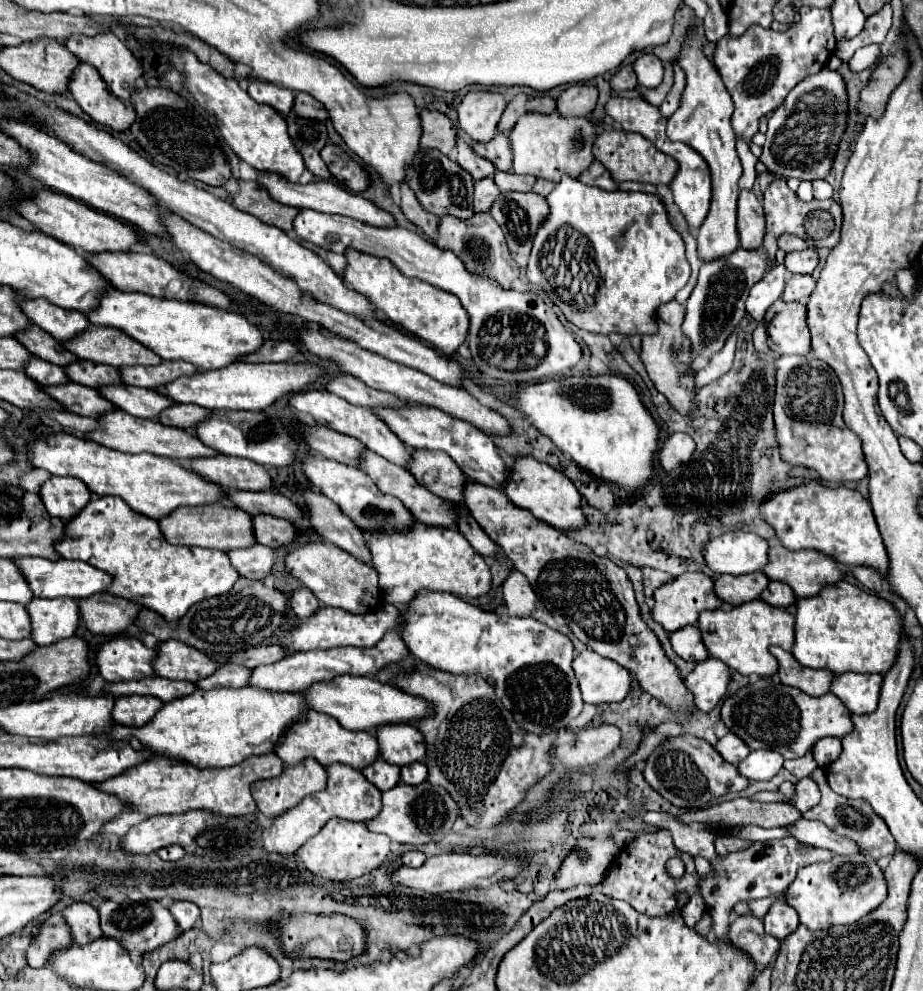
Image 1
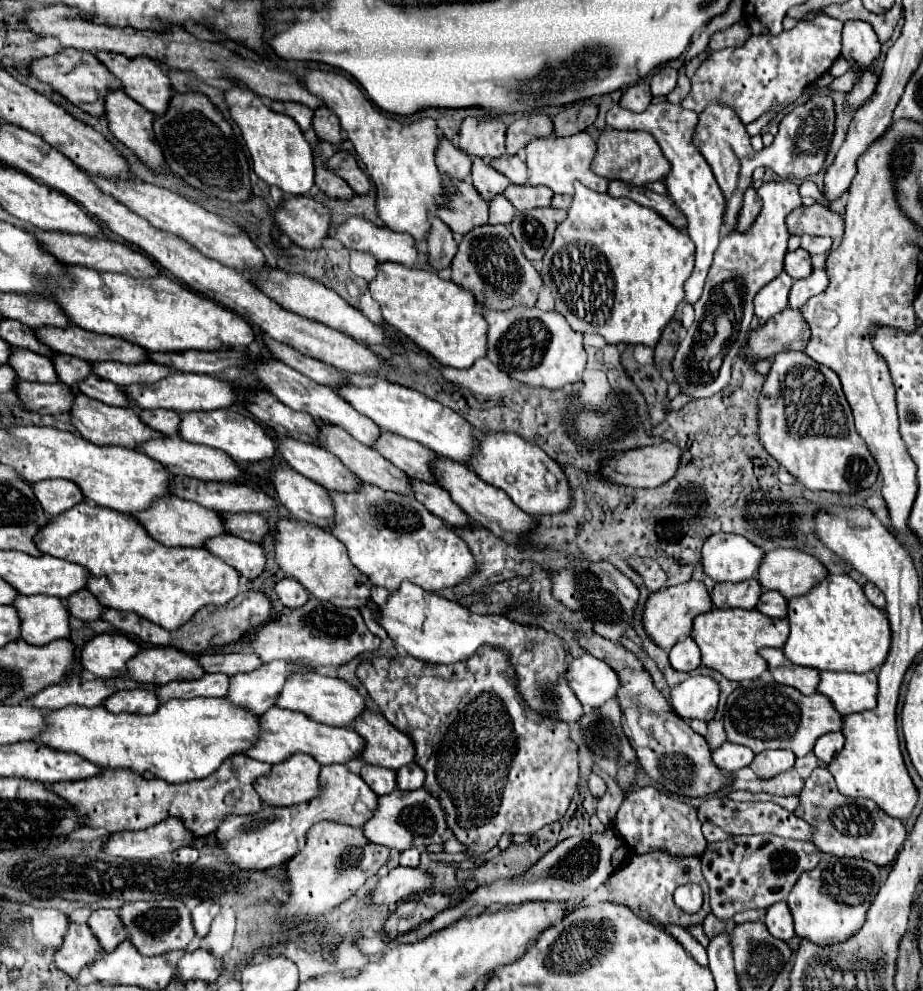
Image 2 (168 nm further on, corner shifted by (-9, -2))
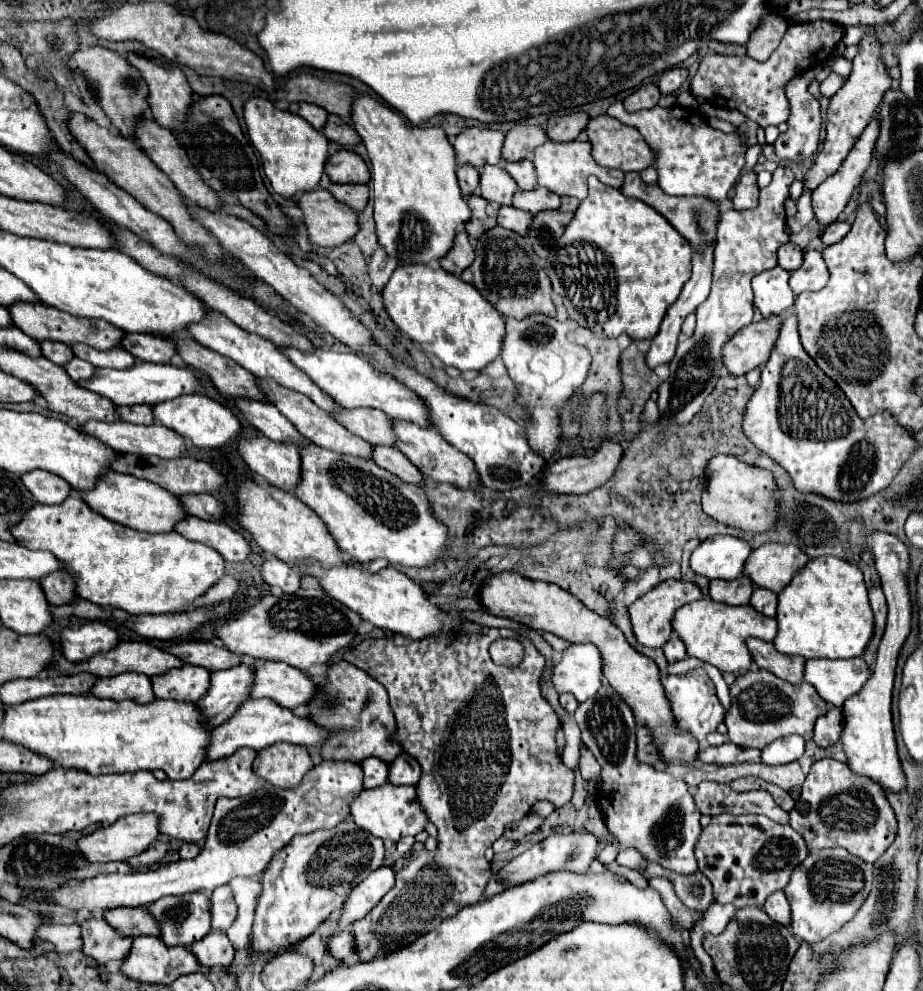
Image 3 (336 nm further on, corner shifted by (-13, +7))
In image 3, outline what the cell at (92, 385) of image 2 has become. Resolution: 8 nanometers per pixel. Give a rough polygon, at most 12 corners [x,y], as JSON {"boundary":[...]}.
{"boundary":[[73,358],[65,366],[75,382],[89,380],[97,368],[93,364]]}

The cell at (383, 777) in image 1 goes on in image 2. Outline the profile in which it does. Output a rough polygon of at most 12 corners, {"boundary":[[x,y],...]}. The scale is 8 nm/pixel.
{"boundary":[[363,765],[359,773],[375,795],[395,789],[395,771]]}

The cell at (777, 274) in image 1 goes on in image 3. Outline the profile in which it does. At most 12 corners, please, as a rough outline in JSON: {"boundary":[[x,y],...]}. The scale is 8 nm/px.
{"boundary":[[781,266],[753,278],[755,306],[763,316],[793,306],[789,272]]}

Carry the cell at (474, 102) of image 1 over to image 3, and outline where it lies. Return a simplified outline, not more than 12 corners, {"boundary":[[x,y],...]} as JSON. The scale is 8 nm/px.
{"boundary":[[471,126],[455,138],[459,164],[501,162],[505,134]]}

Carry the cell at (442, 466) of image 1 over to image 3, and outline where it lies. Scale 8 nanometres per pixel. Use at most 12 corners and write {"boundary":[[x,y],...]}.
{"boundary":[[343,410],[335,420],[373,446],[395,446],[391,418]]}

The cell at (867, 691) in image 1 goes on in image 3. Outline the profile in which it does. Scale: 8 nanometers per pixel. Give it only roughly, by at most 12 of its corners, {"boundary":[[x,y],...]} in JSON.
{"boundary":[[863,658],[807,660],[805,680],[841,708],[871,678]]}

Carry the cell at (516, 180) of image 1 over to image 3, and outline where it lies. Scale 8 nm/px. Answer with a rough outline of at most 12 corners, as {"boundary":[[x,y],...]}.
{"boundary":[[545,188],[517,190],[513,206],[531,214],[555,210],[561,200]]}

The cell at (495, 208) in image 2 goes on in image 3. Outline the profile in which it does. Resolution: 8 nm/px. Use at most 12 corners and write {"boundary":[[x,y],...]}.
{"boundary":[[501,206],[497,222],[517,234],[527,234],[531,214]]}

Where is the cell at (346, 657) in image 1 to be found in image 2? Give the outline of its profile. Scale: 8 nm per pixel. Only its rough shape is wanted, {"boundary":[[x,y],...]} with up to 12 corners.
{"boundary":[[271,661],[231,677],[235,707],[263,715],[293,663]]}

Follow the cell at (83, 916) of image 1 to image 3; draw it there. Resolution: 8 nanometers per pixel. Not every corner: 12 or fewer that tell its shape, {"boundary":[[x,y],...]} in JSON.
{"boundary":[[115,908],[105,920],[123,936],[159,936],[143,908]]}

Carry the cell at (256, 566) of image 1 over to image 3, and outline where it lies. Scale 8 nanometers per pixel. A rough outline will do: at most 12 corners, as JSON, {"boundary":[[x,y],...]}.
{"boundary":[[187,516],[175,532],[215,548],[227,562],[245,562],[251,546],[225,522]]}

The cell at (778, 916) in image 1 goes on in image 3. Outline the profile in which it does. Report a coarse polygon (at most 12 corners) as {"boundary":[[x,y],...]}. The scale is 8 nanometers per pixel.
{"boundary":[[773,892],[765,912],[783,926],[791,924],[785,892]]}

